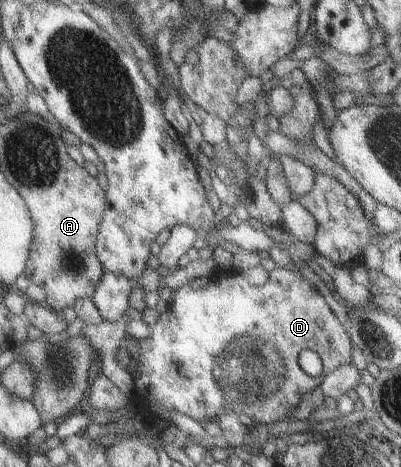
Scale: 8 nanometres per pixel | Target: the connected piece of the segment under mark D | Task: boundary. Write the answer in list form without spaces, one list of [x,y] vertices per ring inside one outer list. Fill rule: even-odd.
[[[275,266],[268,273],[263,285],[249,285],[241,277],[239,271],[232,269],[229,275],[223,275],[223,277],[214,281],[209,281],[201,289],[191,289],[189,285],[183,284],[177,287],[172,294],[173,297],[171,297],[169,307],[163,313],[159,314],[155,324],[149,327],[149,337],[143,339],[143,341],[137,341],[137,348],[139,348],[139,354],[135,356],[137,373],[132,375],[133,383],[135,383],[135,391],[137,393],[145,393],[145,397],[143,397],[145,403],[153,403],[155,401],[159,409],[181,413],[187,417],[191,417],[191,419],[194,419],[199,424],[202,423],[202,420],[217,419],[223,413],[231,412],[235,412],[238,415],[238,419],[246,427],[254,424],[267,425],[268,423],[275,423],[275,421],[291,420],[291,415],[295,407],[297,407],[302,398],[307,397],[319,385],[326,373],[333,371],[339,365],[351,363],[349,358],[349,355],[351,355],[351,341],[347,337],[347,333],[345,333],[345,325],[335,318],[335,315],[331,312],[321,294],[319,294],[319,291],[311,285],[310,281],[303,278],[299,272],[296,273],[295,271]],[[303,349],[315,351],[319,356],[322,367],[319,375],[310,377],[299,368],[297,355]]]

